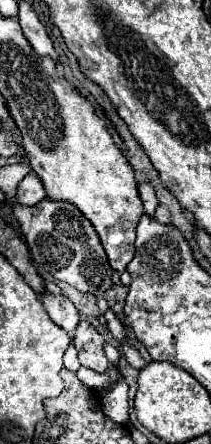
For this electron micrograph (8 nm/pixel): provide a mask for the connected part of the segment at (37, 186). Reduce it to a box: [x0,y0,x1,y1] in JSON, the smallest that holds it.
[17,172,47,206]

